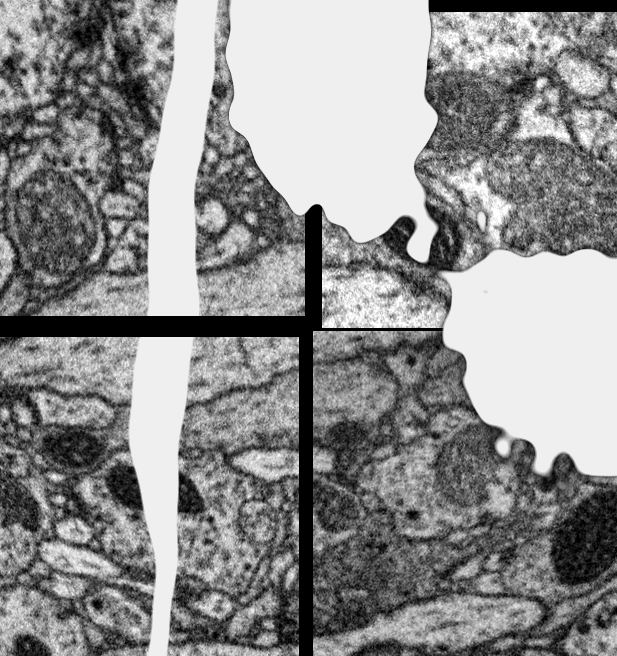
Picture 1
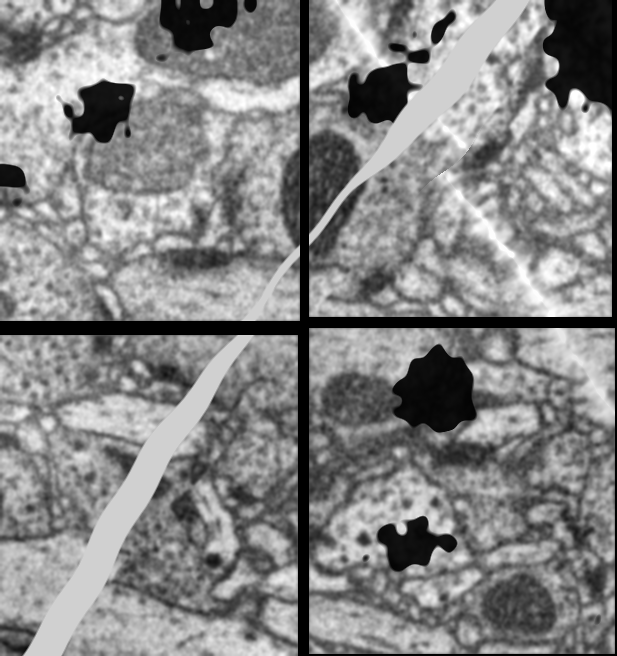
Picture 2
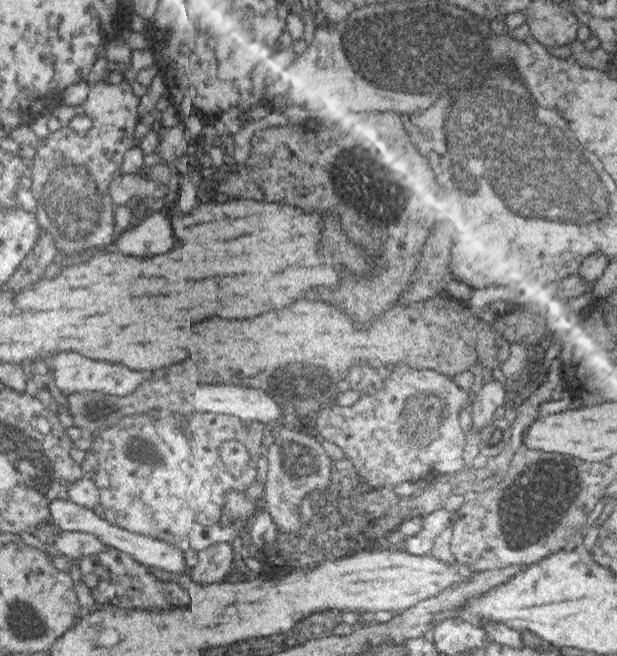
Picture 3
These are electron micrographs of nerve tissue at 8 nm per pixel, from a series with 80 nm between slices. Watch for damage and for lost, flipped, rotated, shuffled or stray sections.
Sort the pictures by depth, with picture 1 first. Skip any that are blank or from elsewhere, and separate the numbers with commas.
1, 3, 2

